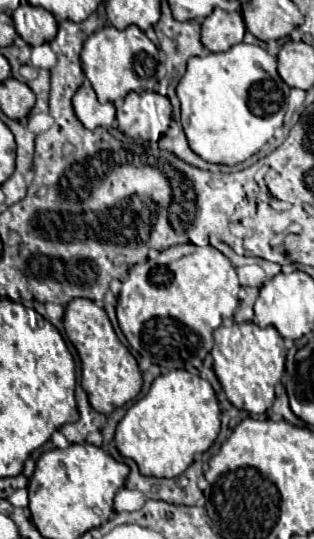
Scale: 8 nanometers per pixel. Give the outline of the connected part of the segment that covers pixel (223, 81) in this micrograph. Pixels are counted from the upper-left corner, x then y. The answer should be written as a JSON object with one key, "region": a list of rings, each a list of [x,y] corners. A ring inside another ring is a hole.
{"region":[[[235,44],[227,52],[207,54],[205,58],[189,58],[187,72],[177,86],[177,96],[181,100],[181,124],[185,128],[189,146],[207,162],[217,164],[239,164],[261,150],[261,146],[273,138],[275,130],[283,124],[283,98],[287,86],[277,72],[277,60],[257,44]]]}

